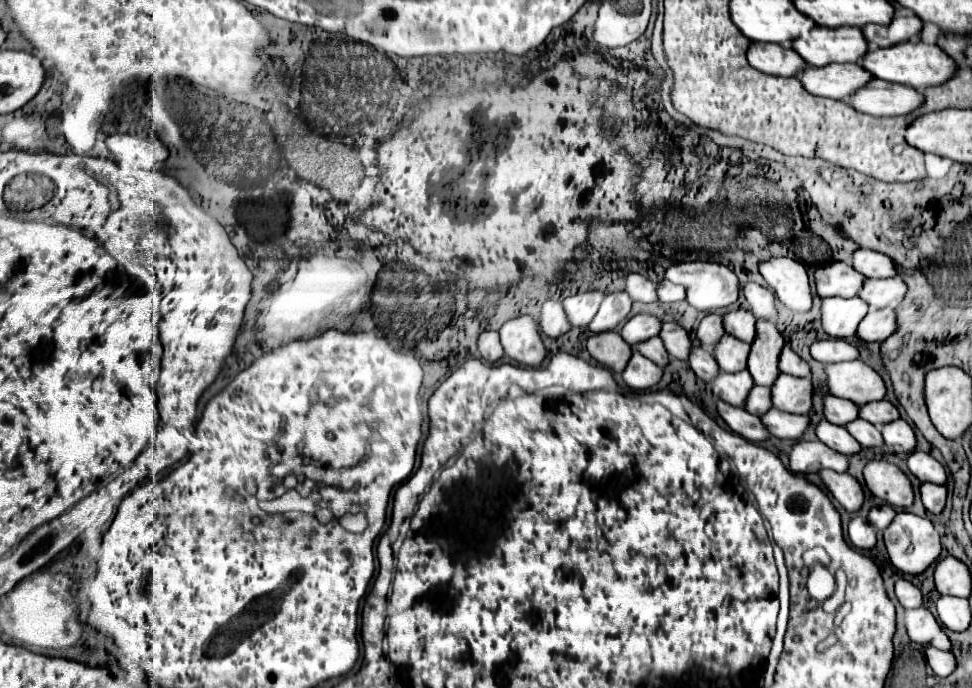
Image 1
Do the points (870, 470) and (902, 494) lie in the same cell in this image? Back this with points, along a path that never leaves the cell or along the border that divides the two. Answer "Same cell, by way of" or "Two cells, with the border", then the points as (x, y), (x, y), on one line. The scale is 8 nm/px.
Same cell, by way of (889, 479)

